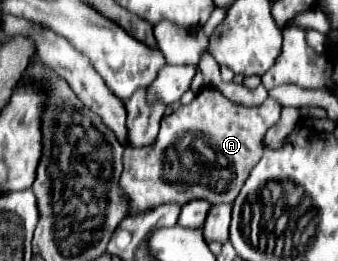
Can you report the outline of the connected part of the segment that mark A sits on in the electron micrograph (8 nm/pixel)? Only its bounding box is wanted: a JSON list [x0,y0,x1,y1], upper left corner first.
[120,85,280,215]

